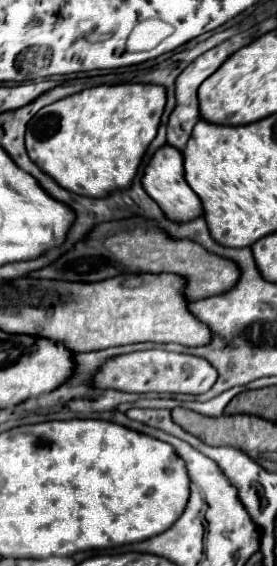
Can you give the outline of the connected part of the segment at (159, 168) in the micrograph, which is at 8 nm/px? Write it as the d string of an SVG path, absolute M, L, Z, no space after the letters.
M163 145L153 155L153 159L149 161L149 165L145 167L143 189L161 207L161 211L165 213L165 217L171 217L169 221L187 223L187 221L193 221L193 219L197 219L197 217L203 215L201 199L193 193L193 189L185 181L185 175L183 175L183 155L177 149L169 147L169 145Z

